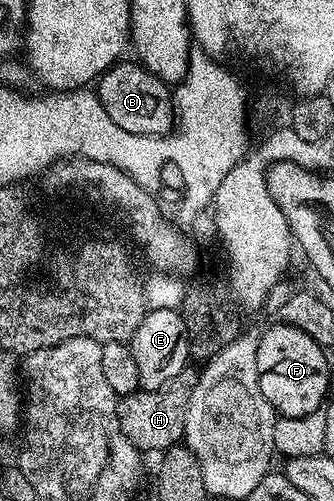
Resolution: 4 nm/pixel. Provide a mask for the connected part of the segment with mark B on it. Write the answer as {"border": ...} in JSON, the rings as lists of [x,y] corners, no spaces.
{"border":[[[127,62],[116,63],[114,67],[104,71],[97,80],[97,94],[101,105],[105,105],[105,113],[109,113],[109,118],[129,133],[166,136],[166,131],[170,127],[172,130],[177,123],[172,88],[138,62]]]}

